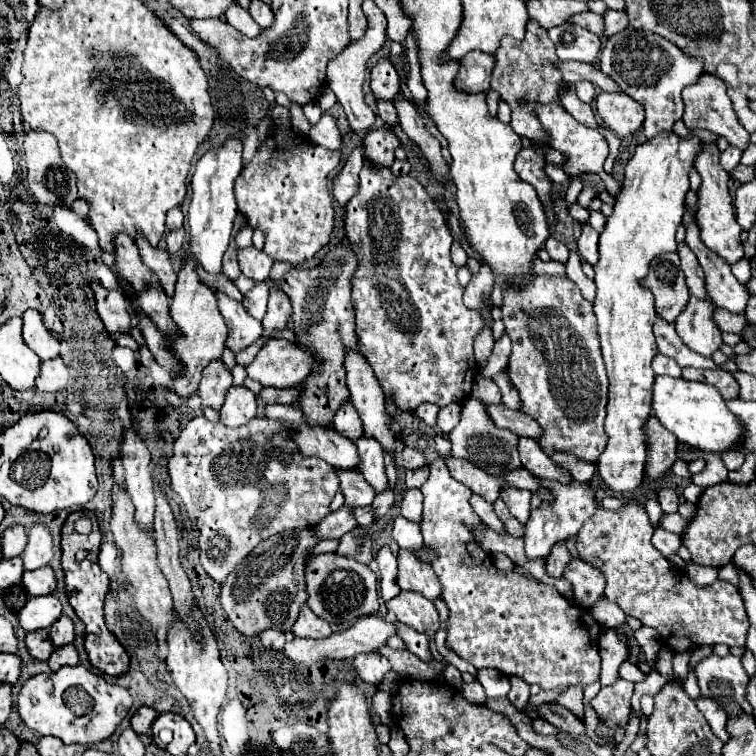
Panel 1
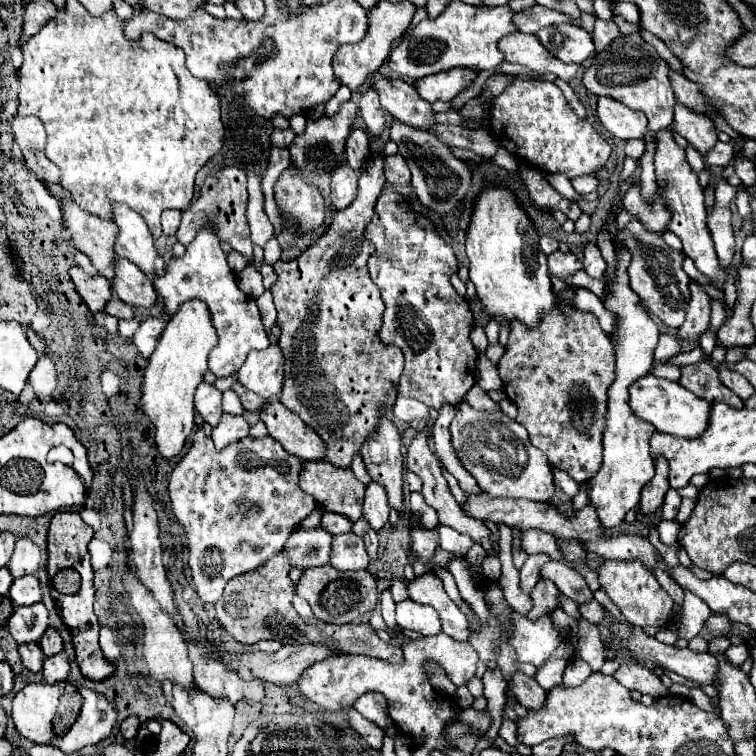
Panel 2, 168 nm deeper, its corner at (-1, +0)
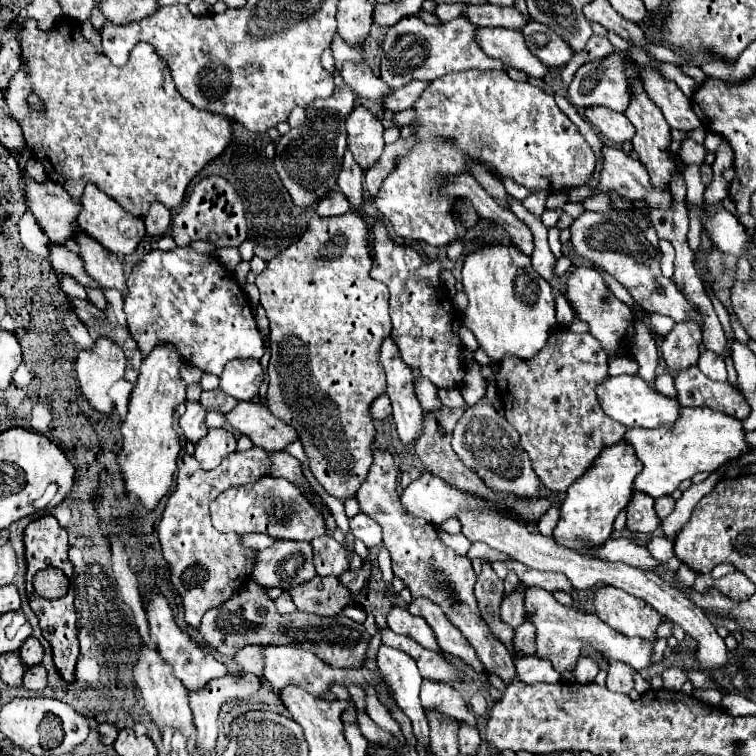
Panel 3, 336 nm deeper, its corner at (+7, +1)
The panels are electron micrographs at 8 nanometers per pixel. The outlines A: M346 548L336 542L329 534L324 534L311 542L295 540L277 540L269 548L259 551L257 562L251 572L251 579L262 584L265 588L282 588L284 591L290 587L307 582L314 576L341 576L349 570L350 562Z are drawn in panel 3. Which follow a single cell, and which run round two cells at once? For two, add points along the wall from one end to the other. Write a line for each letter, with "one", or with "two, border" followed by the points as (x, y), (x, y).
A: two, border (311, 542), (313, 549), (312, 563), (317, 574)

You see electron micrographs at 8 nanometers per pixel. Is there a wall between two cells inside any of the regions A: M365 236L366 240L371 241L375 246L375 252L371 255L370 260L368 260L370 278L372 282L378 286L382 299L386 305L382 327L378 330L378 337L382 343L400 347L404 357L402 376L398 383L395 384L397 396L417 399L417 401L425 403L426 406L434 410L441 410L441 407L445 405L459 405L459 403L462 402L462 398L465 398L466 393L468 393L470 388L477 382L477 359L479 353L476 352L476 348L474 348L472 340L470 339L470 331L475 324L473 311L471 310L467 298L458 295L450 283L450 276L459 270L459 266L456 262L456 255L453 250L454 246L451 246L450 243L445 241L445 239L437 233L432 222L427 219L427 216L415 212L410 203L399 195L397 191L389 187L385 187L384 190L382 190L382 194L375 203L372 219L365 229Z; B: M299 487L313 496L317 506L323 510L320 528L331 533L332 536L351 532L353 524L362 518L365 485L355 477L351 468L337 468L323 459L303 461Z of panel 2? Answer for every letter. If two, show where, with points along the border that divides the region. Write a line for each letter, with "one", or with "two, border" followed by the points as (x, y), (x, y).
A: one
B: two, border (323, 510), (343, 514), (352, 524)

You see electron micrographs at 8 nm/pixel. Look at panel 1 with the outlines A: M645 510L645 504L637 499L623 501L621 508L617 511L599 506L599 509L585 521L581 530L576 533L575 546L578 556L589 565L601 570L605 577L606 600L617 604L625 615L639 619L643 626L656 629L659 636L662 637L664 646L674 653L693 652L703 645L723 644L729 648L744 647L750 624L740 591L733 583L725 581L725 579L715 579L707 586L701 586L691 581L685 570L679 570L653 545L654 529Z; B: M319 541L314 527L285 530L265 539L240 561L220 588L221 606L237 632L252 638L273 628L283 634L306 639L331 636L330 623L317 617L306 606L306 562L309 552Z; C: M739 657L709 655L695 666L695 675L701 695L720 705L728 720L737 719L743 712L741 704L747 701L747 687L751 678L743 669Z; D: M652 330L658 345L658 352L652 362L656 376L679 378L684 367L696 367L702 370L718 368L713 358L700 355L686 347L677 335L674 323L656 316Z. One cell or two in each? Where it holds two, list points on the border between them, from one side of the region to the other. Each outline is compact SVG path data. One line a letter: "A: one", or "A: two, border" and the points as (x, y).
A: one
B: two, border (305, 606), (300, 609), (292, 624), (290, 634)
C: one
D: two, border (658, 352), (660, 351), (665, 354), (678, 366), (682, 367)

